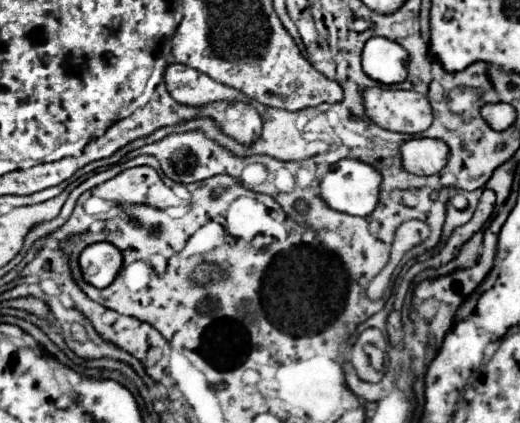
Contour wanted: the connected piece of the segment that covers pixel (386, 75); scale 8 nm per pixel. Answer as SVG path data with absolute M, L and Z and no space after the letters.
M371 38L363 48L363 70L381 84L401 84L407 78L409 54L387 38Z

